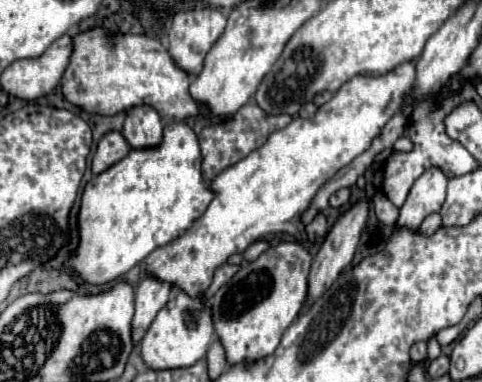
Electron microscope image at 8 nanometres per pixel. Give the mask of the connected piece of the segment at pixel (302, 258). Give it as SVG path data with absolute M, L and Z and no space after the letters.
M280 243L276 247L270 247L266 253L262 253L254 263L248 263L246 267L242 267L210 299L212 315L214 315L214 329L226 349L228 363L234 365L244 359L254 361L254 359L262 359L264 355L272 355L272 351L278 347L282 339L282 333L288 329L288 325L300 315L300 311L306 305L310 265L312 265L312 255L300 243Z

